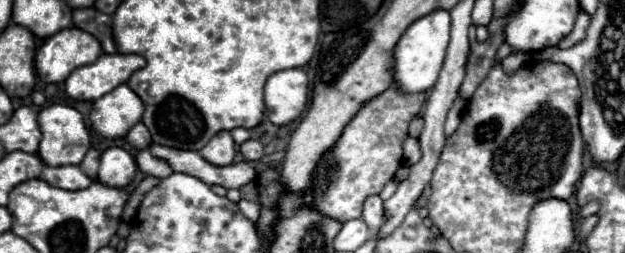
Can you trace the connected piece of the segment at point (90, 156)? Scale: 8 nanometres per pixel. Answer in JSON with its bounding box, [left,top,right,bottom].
[81,149,101,179]

